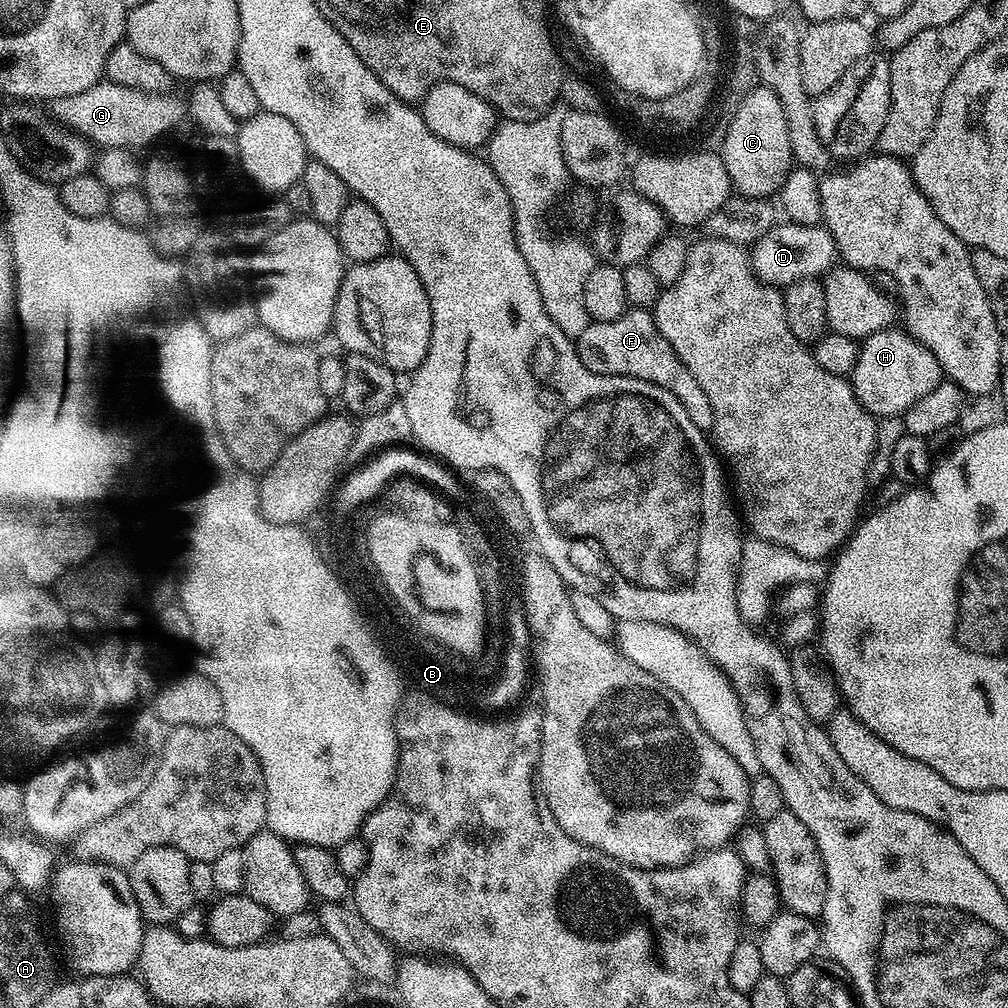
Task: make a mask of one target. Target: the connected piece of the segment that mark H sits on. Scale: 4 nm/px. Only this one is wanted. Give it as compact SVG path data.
M893 326L878 334L870 334L865 340L859 341L859 346L858 362L854 362L850 383L858 402L862 402L864 409L877 418L903 417L908 408L914 406L914 402L926 398L926 394L930 394L930 390L934 390L934 386L945 379L938 358L934 358L926 346L899 327Z

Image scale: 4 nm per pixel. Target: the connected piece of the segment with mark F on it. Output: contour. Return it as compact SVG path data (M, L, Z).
M629 307L622 318L614 318L614 322L589 322L586 330L575 337L576 356L584 367L585 373L597 372L607 376L629 376L642 382L650 382L678 398L690 414L690 422L705 433L711 433L714 426L714 410L710 406L710 398L706 398L706 390L698 386L698 378L686 370L682 358L674 354L674 346L662 338L662 330L658 330L655 315L646 308Z

